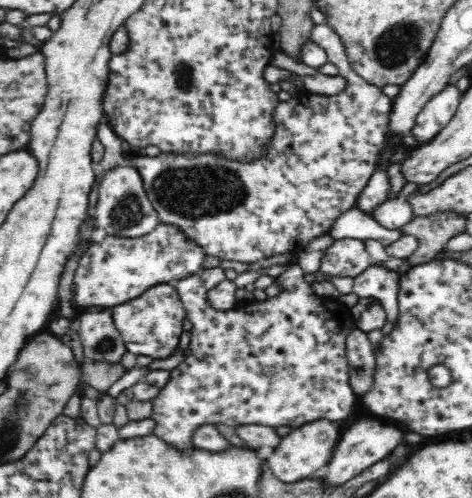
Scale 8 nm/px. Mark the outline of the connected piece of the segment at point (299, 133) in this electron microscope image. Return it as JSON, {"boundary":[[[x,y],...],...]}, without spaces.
{"boundary":[[[323,23],[316,24],[312,30],[311,39],[323,46],[323,49],[327,52],[329,61],[337,66],[339,75],[346,79],[346,88],[340,94],[334,96],[302,92],[301,94],[292,96],[288,101],[280,101],[275,108],[275,131],[273,139],[263,157],[260,157],[252,163],[244,163],[226,159],[226,157],[220,157],[220,155],[212,155],[212,153],[178,155],[176,153],[160,152],[160,154],[155,157],[136,155],[130,159],[130,165],[136,168],[136,171],[140,173],[144,191],[146,191],[148,200],[152,203],[154,210],[157,212],[160,222],[172,224],[182,229],[184,234],[188,234],[188,238],[198,243],[198,245],[204,249],[206,255],[216,256],[220,261],[234,261],[252,265],[260,260],[267,260],[277,255],[295,252],[297,249],[309,244],[312,240],[323,236],[323,234],[330,233],[335,220],[343,212],[355,206],[357,197],[367,185],[371,176],[375,173],[377,158],[381,156],[381,150],[384,149],[385,138],[388,137],[389,134],[389,115],[392,112],[393,98],[386,96],[386,94],[382,92],[381,87],[370,84],[367,80],[364,80],[364,77],[360,76],[355,69],[352,68],[346,47],[334,27]]]}

